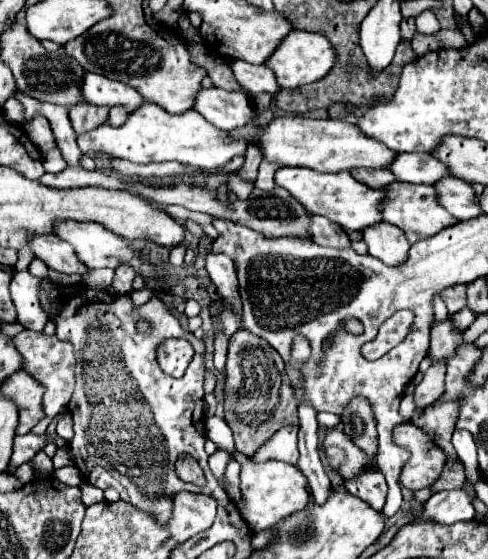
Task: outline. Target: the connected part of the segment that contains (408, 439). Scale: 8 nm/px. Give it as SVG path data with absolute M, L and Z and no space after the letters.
M398 423L392 429L392 439L404 447L410 457L400 473L400 483L412 491L430 487L442 473L446 463L444 451L414 423Z

